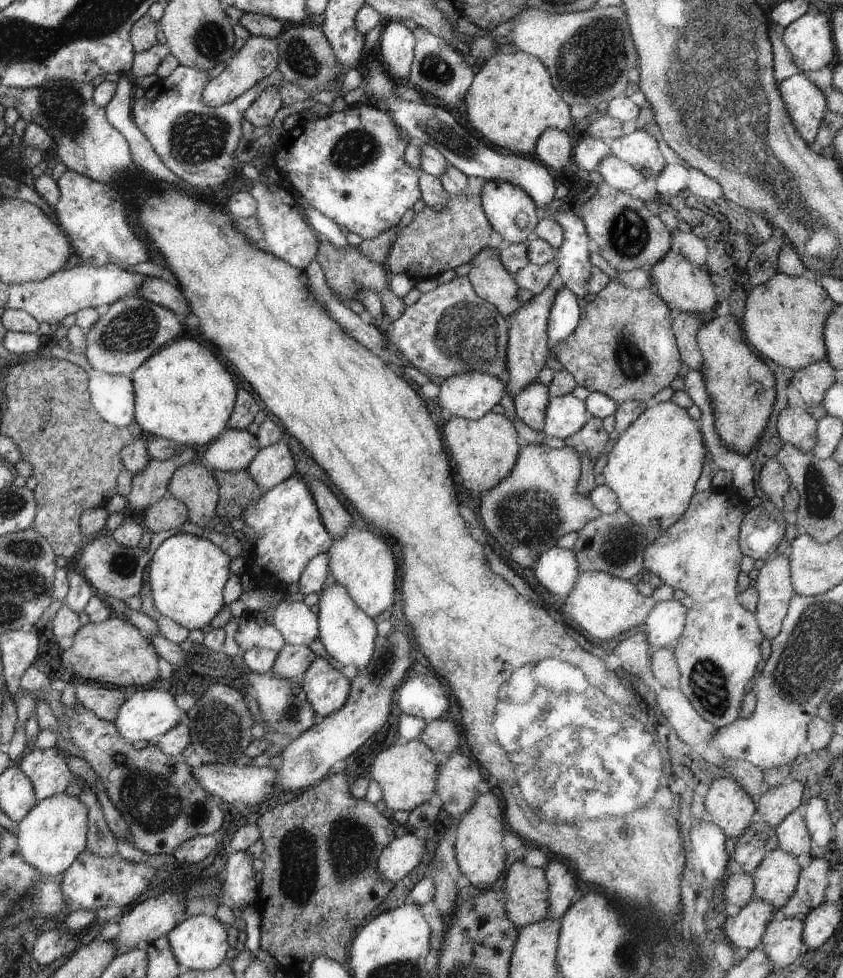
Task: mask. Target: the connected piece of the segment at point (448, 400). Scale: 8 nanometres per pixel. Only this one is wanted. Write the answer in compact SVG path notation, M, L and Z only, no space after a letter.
M461 372L439 382L437 404L445 416L467 418L477 422L483 414L499 402L503 396L503 386L495 374L489 372Z

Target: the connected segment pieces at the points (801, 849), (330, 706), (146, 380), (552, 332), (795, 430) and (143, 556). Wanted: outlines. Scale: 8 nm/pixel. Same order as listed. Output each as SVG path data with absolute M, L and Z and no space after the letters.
M795 810L781 820L775 826L775 836L777 836L779 850L785 850L785 852L793 854L795 858L799 854L811 852L811 836L809 836L809 830L803 822L801 810Z
M317 658L309 664L303 674L303 684L299 684L315 714L331 716L333 712L341 710L351 692L351 678L341 670L335 670L327 658Z
M177 338L173 344L161 348L161 352L153 354L149 360L145 360L145 364L131 372L129 380L135 394L135 422L143 428L147 438L163 438L171 440L173 444L187 444L197 450L203 450L217 438L225 422L229 422L229 414L233 414L233 400L237 400L237 390L231 374L205 346L197 344L191 338Z
M559 286L557 294L555 294L555 300L551 304L551 310L549 310L547 336L553 342L561 344L577 328L577 324L581 320L581 312L583 310L579 310L577 296L569 288Z
M783 408L777 416L777 434L783 444L791 444L801 452L813 452L817 444L817 420L803 408Z
M103 530L97 538L89 538L87 546L81 550L81 556L77 558L77 562L73 562L73 568L85 576L85 580L93 586L97 596L111 596L125 602L127 598L139 594L143 582L143 568L147 560L151 560L149 550L141 552L137 548L125 548L113 540L111 532Z

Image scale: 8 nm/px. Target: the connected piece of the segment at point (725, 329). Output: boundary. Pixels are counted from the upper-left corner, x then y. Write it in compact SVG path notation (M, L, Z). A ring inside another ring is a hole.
M679 312L671 324L681 362L689 370L701 370L705 378L707 392L713 404L715 430L719 432L723 444L731 452L747 456L753 446L757 446L767 420L773 412L777 396L777 380L769 366L751 350L743 338L743 328L739 320L729 316L713 316L713 320L703 322L697 314Z

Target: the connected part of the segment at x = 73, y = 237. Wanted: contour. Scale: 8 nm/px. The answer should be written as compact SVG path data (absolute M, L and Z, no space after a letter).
M73 170L63 172L57 178L59 202L53 212L61 228L65 228L73 252L79 256L79 262L87 266L105 266L105 264L143 264L147 262L145 244L131 232L131 226L125 220L123 198L103 182L93 182L89 176L77 174Z

